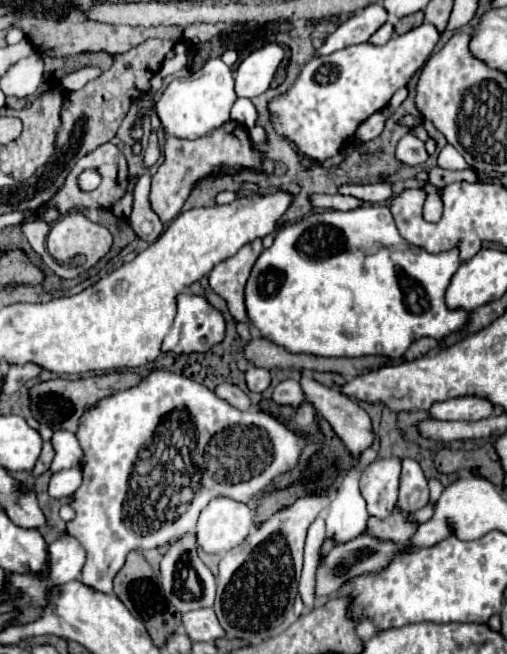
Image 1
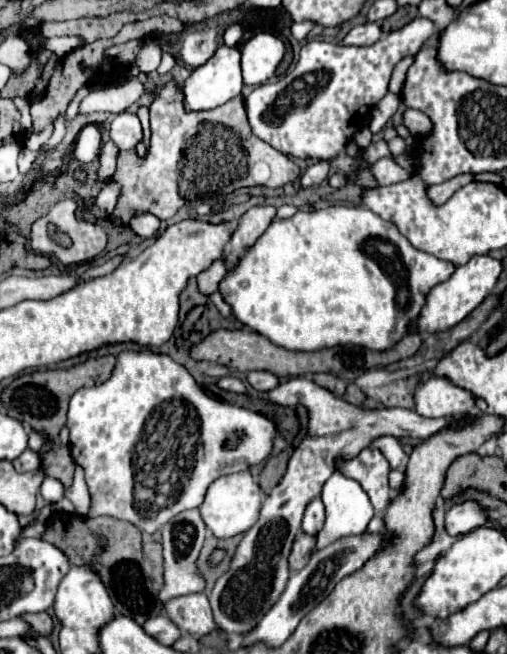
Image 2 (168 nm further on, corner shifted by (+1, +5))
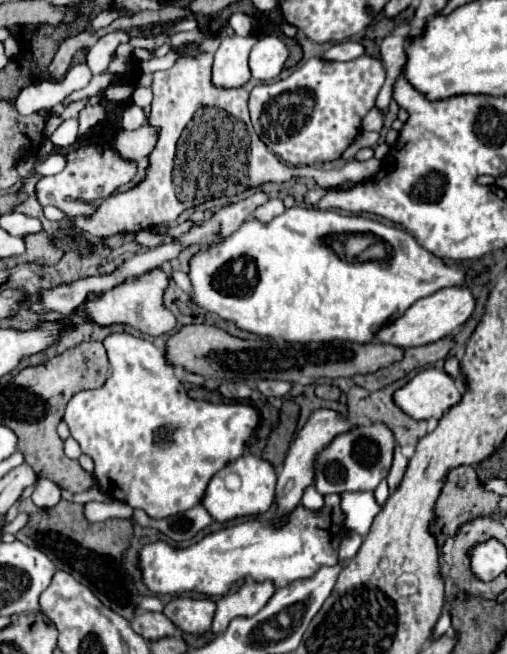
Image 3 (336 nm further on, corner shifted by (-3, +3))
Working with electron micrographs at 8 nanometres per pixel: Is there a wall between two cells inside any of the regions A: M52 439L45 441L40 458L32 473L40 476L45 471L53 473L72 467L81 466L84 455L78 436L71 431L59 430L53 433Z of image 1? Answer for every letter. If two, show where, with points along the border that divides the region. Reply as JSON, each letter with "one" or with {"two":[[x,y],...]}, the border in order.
{"A":{"two":[[51,439],[54,455],[49,466],[50,469]]}}

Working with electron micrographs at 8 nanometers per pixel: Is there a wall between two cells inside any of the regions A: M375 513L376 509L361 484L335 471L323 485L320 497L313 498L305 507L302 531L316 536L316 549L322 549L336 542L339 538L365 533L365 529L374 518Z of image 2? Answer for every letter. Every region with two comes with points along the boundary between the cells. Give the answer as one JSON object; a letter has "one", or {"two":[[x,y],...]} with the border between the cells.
{"A":{"two":[[320,496],[324,505],[325,518],[316,535]]}}

